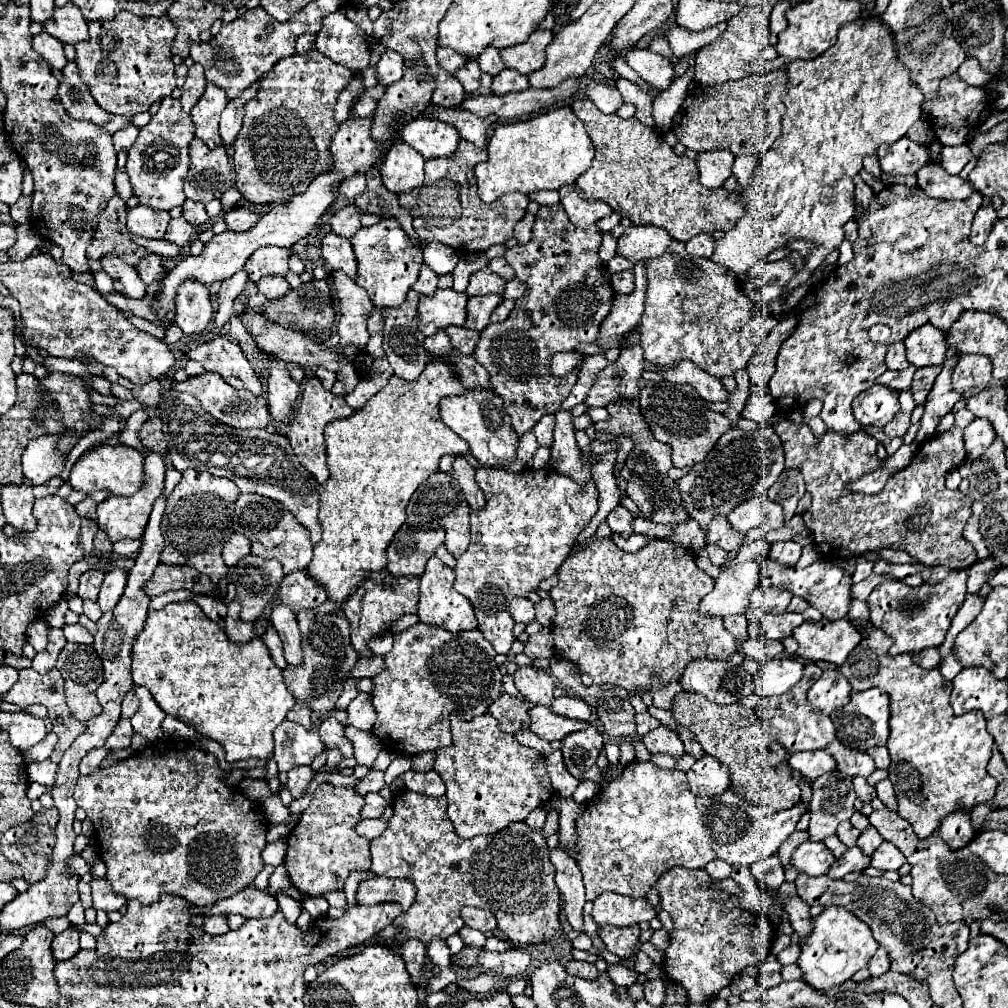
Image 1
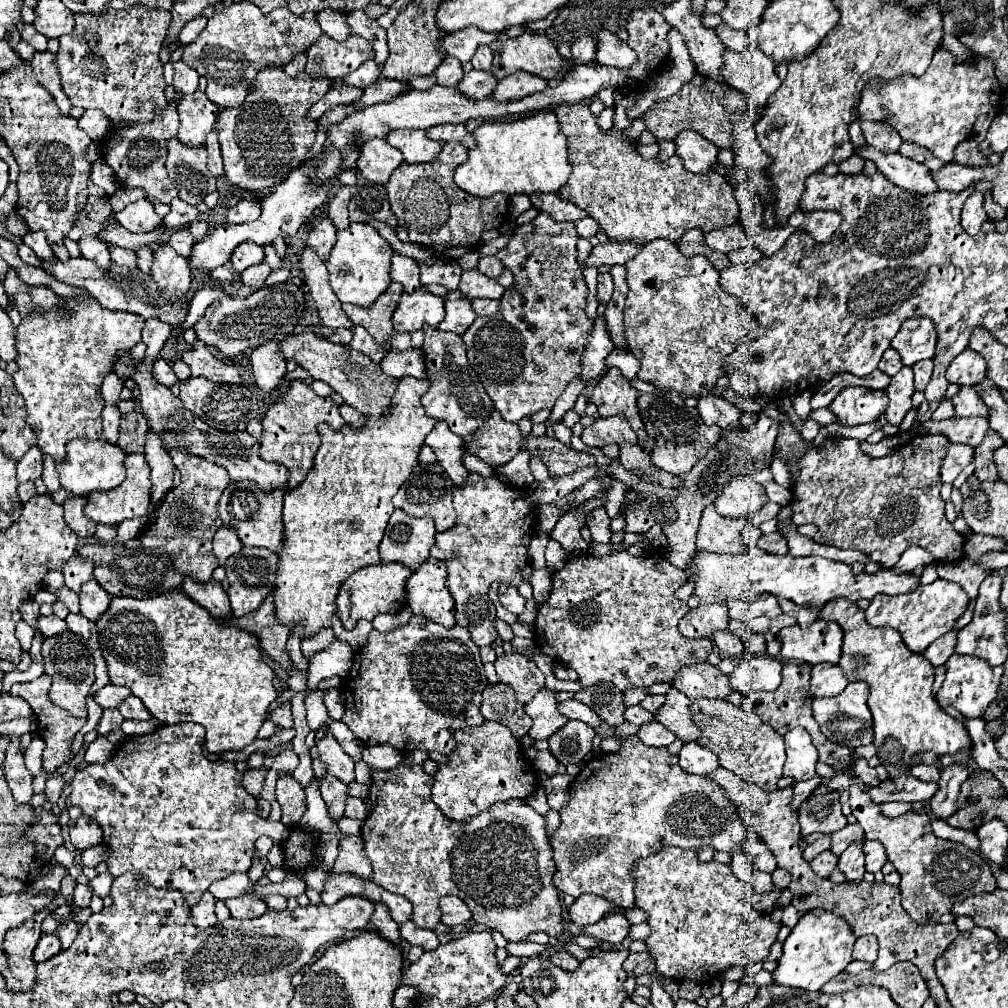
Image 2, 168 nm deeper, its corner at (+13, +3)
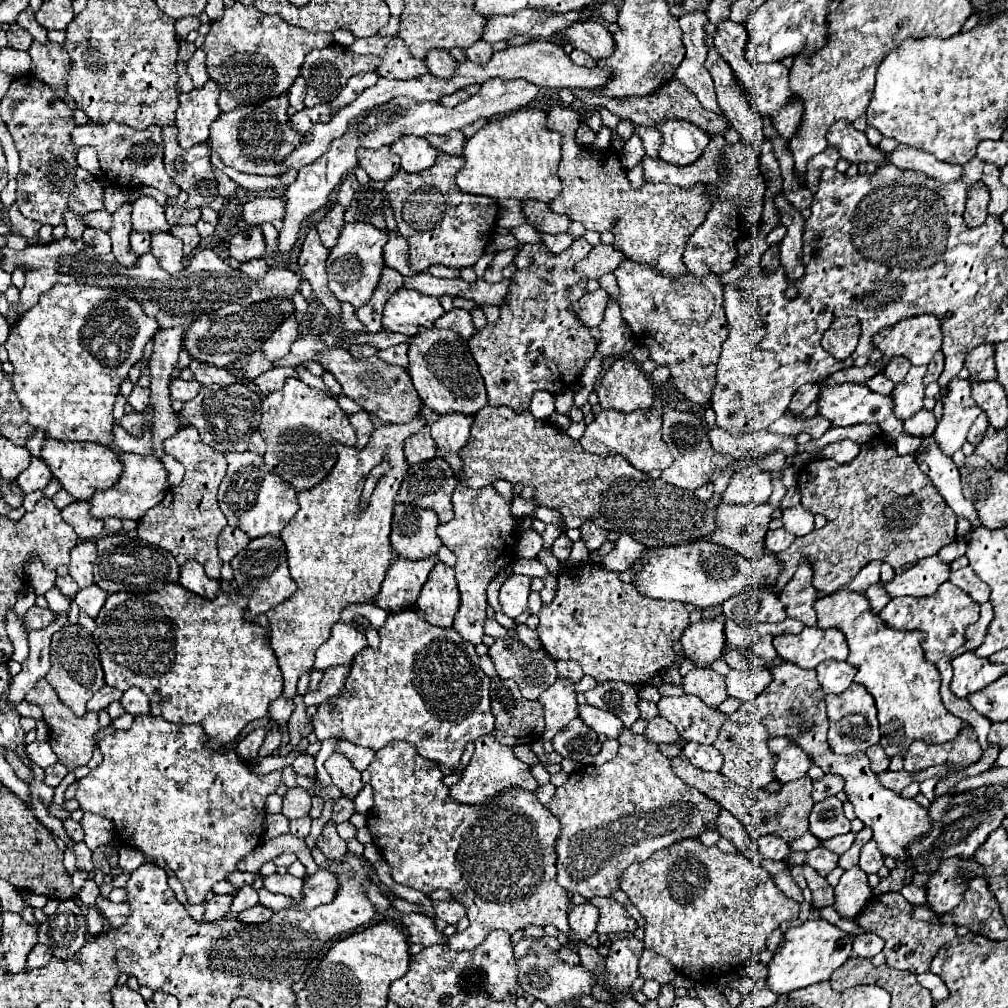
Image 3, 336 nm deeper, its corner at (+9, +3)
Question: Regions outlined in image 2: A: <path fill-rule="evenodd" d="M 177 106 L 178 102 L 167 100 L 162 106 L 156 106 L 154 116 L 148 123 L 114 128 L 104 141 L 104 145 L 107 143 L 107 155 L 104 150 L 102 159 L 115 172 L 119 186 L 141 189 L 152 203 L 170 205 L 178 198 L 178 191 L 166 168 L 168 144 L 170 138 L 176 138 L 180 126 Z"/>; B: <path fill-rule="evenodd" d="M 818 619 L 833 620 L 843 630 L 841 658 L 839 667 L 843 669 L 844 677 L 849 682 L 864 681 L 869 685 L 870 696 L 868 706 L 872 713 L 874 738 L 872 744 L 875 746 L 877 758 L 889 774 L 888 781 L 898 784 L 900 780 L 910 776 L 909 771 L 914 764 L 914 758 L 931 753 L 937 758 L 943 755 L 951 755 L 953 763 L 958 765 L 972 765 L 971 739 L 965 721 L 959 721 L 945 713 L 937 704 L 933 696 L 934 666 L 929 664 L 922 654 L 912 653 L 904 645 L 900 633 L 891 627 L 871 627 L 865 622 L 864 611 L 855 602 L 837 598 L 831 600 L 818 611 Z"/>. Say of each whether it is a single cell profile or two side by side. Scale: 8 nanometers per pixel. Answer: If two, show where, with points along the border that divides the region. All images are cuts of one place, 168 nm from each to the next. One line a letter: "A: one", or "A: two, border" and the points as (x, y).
A: one
B: one

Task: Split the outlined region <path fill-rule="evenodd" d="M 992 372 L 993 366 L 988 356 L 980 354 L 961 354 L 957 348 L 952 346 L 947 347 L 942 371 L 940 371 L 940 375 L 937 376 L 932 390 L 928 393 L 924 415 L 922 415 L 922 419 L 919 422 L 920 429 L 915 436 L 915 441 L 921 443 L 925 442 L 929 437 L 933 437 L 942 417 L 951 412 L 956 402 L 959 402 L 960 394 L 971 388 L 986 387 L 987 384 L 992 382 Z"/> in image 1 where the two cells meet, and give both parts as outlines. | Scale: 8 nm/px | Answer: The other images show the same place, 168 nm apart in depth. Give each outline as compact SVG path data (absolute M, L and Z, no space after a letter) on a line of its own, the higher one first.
M947 347L942 371L937 376L932 390L928 393L927 402L925 402L924 415L919 422L920 429L915 436L915 441L918 443L925 442L929 437L933 437L942 417L951 412L956 402L959 402L961 395L952 387L951 379L953 368L955 368L959 356L961 353L957 348Z
M961 354L951 374L952 387L957 393L971 388L986 387L992 382L993 366L988 356L980 354Z

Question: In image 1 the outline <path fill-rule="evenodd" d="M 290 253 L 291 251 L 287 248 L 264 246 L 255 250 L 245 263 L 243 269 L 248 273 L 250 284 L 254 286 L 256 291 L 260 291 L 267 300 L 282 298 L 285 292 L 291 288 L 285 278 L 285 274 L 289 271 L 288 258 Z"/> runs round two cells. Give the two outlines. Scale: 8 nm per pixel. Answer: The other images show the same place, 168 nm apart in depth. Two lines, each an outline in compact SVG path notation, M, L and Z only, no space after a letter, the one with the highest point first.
M264 246L254 251L248 258L244 270L248 273L250 284L259 283L264 276L285 276L289 271L288 258L291 251L278 246Z
M269 275L259 280L259 283L253 284L256 291L260 291L267 300L282 298L285 292L290 290L290 284L286 281L285 276Z

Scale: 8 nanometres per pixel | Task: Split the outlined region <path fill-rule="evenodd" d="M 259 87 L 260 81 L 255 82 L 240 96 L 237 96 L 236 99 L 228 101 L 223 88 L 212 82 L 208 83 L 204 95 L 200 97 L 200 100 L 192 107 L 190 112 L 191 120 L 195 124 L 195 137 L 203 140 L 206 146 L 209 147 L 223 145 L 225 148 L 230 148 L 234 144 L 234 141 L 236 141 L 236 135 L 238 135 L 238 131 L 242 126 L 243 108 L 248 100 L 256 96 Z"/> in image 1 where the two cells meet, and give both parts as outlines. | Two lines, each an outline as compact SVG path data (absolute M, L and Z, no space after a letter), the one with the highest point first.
M260 81L255 82L236 99L228 101L228 105L224 108L219 120L219 132L225 148L230 148L236 141L236 135L238 135L243 122L243 108L248 100L256 96L259 87Z
M210 82L204 91L204 95L192 107L190 116L195 124L195 137L203 140L206 146L222 145L219 120L226 105L228 105L228 100L225 90Z

